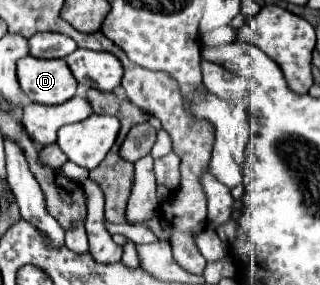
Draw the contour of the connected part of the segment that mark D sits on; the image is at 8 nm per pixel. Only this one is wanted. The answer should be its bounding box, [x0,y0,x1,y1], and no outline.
[17,56,77,104]

